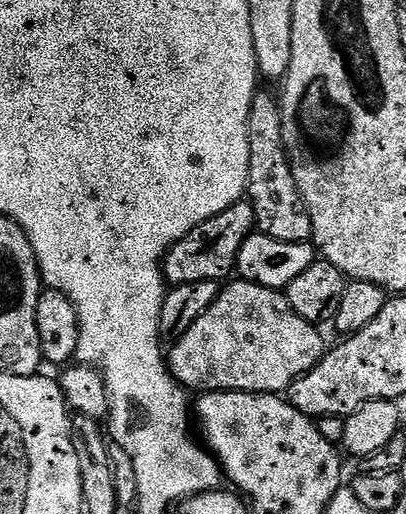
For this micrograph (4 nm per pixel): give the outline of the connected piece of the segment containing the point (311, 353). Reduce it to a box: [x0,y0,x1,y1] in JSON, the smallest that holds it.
[168,277,327,393]

